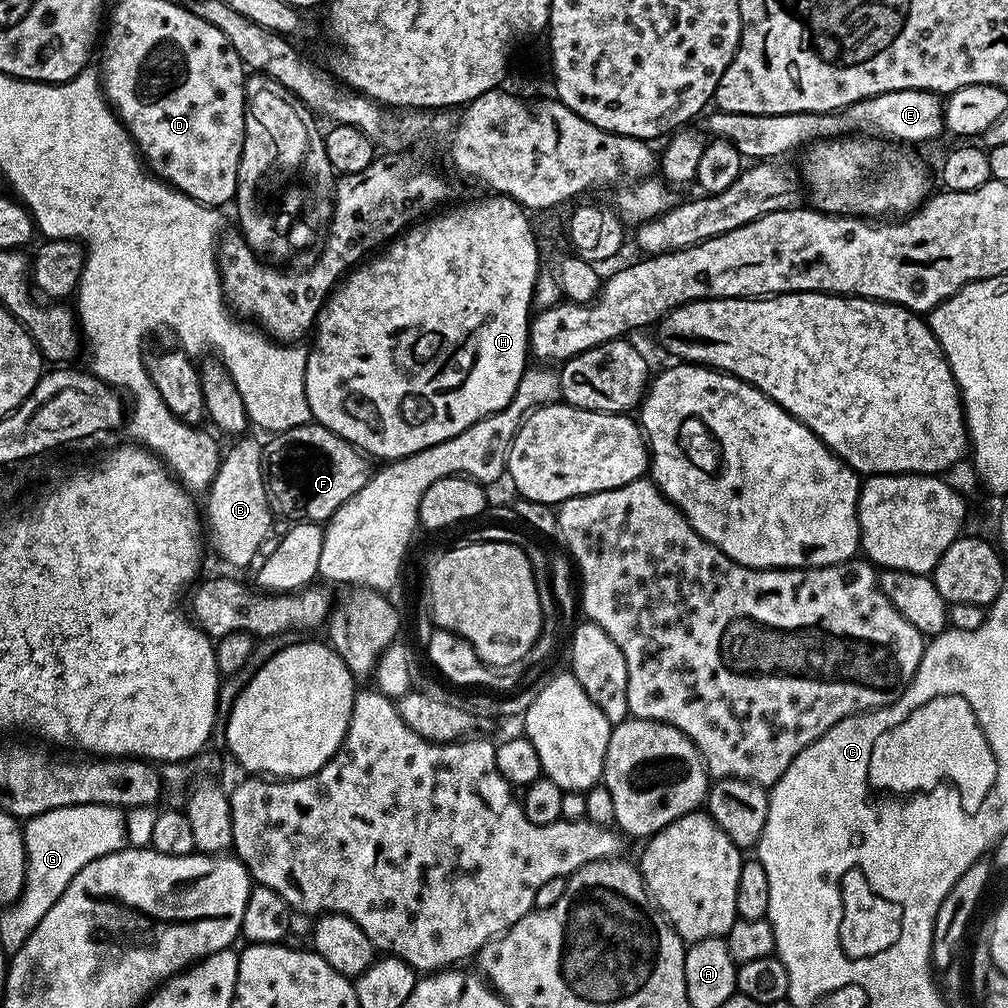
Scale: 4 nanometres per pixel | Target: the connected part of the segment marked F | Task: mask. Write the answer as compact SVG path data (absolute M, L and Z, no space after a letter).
M309 422L294 426L285 432L277 432L263 445L263 468L268 505L277 517L289 516L292 522L327 522L362 486L370 475L369 457L353 444L347 444L338 434L321 424Z

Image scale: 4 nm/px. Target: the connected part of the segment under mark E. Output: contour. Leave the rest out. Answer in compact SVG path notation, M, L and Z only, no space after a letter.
M898 90L878 94L840 108L837 112L738 114L712 110L703 117L703 120L703 131L709 137L729 140L740 155L752 162L772 162L780 158L776 156L784 156L802 144L808 146L813 142L843 138L853 134L863 134L868 138L885 138L887 141L909 146L908 144L924 144L927 140L934 139L939 132L945 131L941 97L935 92L926 90Z

